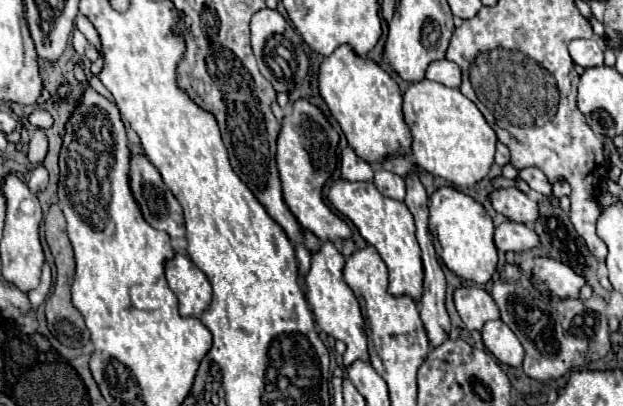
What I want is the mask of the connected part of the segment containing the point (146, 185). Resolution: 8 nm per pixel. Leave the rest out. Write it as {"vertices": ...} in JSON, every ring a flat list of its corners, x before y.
{"vertices":[[131,152,131,160,129,160,129,188,131,194,135,198,135,202,139,204,139,210,145,218,145,222,157,230,165,230,171,238,183,238,185,236,185,224,183,224,183,210,181,204,177,202,177,198,173,196,173,192,163,184,161,174,157,172,157,168,149,162,149,158,141,152,135,154]]}

